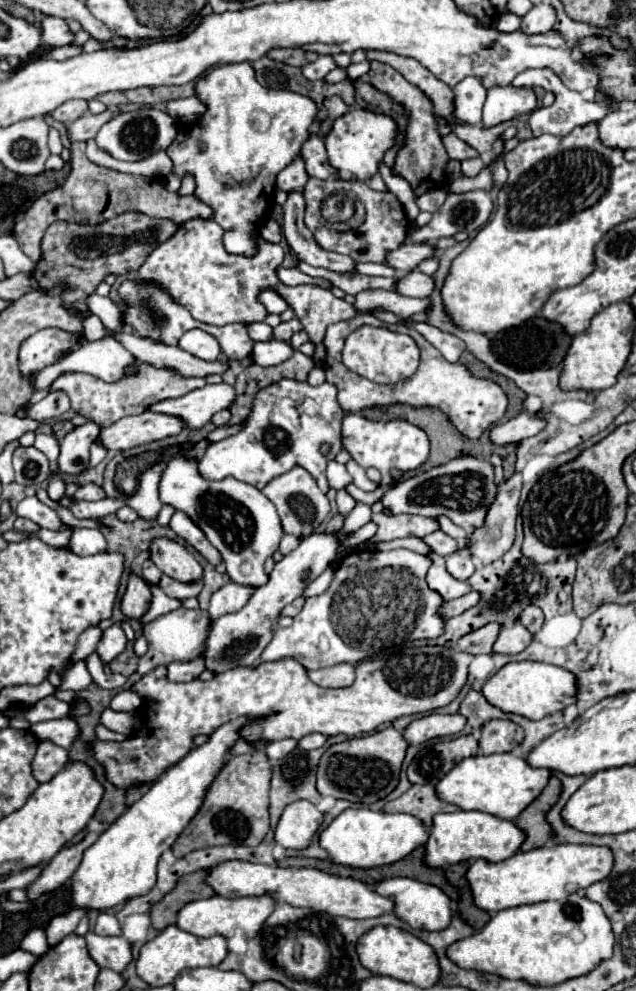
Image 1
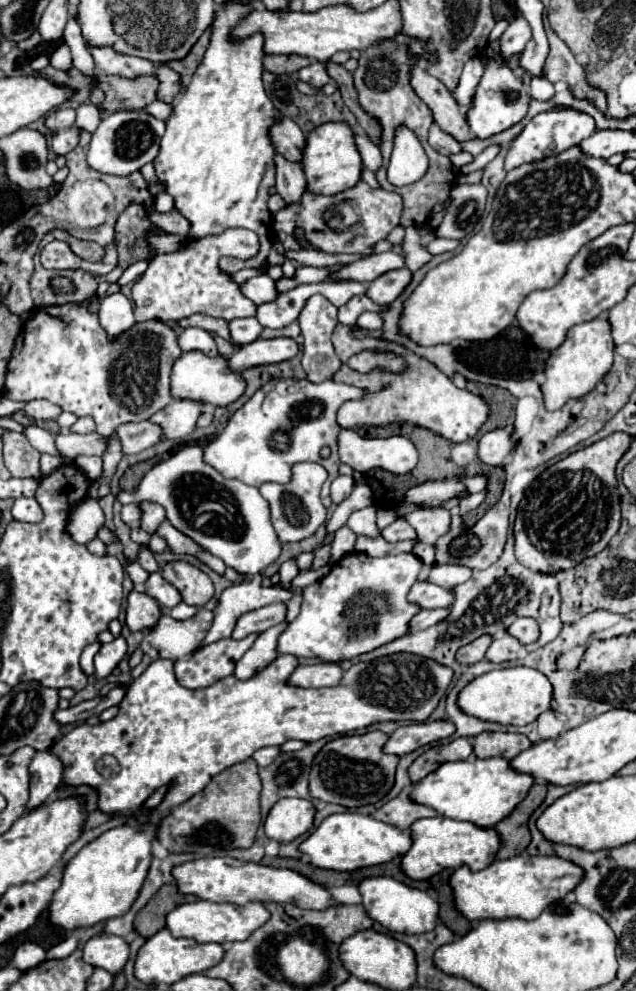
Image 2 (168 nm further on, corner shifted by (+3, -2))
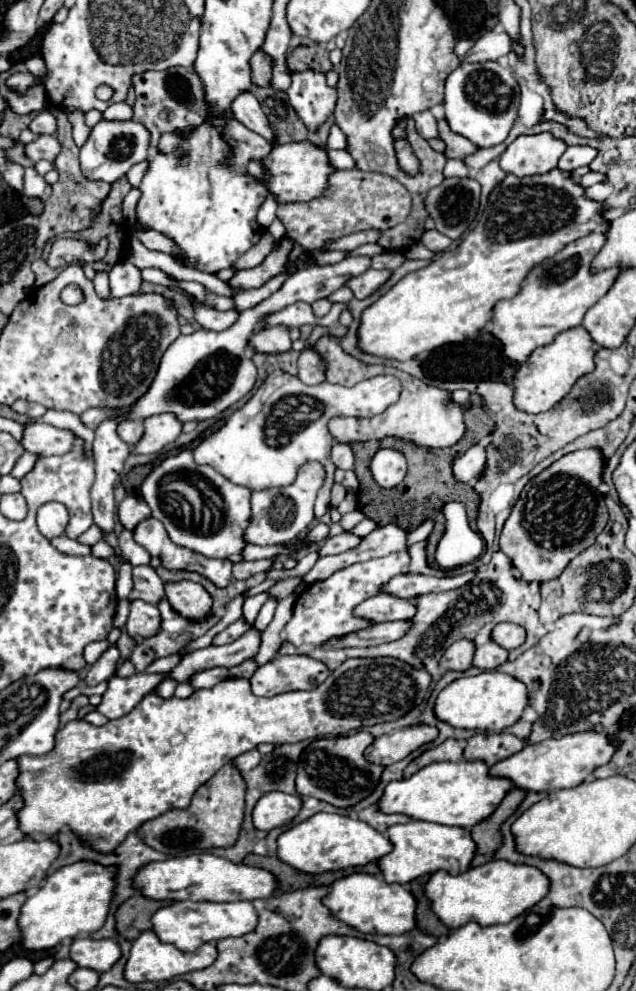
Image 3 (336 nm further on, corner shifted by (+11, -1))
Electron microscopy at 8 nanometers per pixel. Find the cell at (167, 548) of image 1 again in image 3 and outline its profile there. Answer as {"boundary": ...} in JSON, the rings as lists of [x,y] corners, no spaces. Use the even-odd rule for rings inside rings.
{"boundary":[[[183,580],[165,586],[165,596],[175,612],[187,620],[203,620],[211,614],[211,596],[201,584]]]}

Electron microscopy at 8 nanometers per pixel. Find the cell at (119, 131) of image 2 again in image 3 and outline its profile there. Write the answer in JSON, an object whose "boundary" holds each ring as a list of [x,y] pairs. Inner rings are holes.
{"boundary":[[[101,120],[89,134],[89,140],[81,148],[81,172],[87,180],[103,180],[113,184],[123,174],[129,172],[133,164],[139,164],[149,154],[149,132],[145,126],[125,120],[125,122],[109,122]]]}

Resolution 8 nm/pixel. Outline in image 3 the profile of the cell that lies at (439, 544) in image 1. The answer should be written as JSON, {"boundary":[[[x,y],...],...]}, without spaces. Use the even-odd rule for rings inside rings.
{"boundary":[[[343,532],[339,536],[327,538],[321,546],[319,546],[319,556],[331,556],[331,554],[341,554],[349,548],[355,548],[361,542],[359,536],[353,536],[349,532]]]}

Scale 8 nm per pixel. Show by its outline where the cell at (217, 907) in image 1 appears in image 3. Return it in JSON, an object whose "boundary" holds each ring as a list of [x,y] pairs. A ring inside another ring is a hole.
{"boundary":[[[173,902],[169,906],[159,908],[153,918],[153,930],[157,938],[165,944],[173,944],[183,952],[195,952],[205,942],[217,942],[221,938],[243,936],[257,926],[257,912],[251,902]]]}

